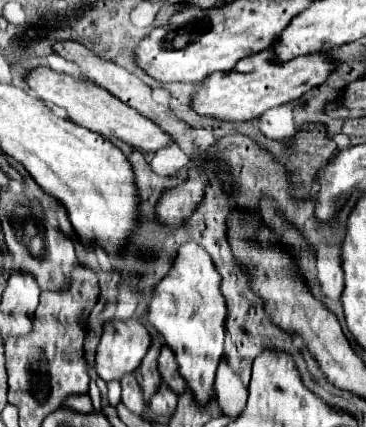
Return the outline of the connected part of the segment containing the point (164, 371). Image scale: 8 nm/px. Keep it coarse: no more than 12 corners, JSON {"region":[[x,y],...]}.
{"region":[[169,346],[161,348],[159,374],[163,384],[175,394],[185,392],[175,354]]}

